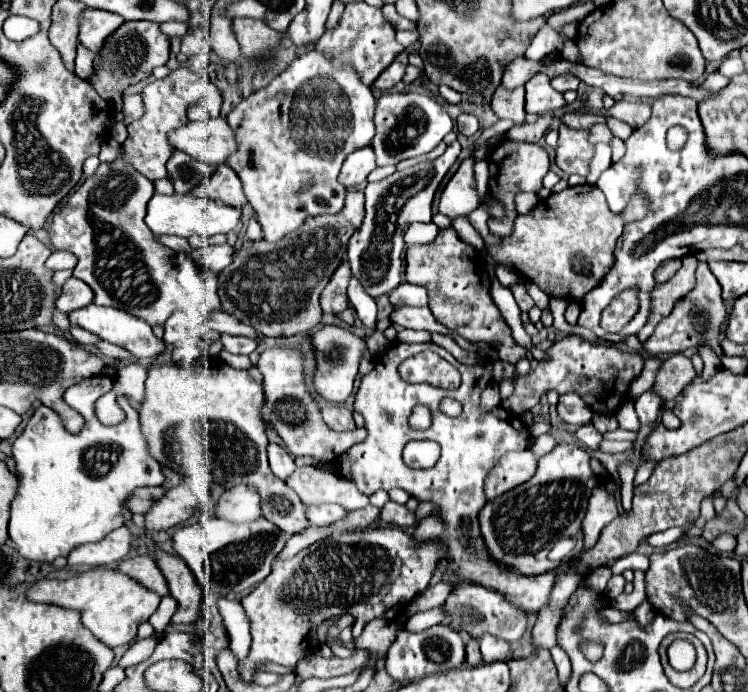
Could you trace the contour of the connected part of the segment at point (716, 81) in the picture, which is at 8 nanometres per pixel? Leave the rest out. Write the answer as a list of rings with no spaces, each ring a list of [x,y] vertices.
[[[713,72],[713,74],[709,74],[709,76],[705,78],[705,82],[701,84],[701,90],[711,90],[711,92],[717,92],[717,90],[725,88],[727,80],[729,80],[729,78],[721,76],[719,72]]]

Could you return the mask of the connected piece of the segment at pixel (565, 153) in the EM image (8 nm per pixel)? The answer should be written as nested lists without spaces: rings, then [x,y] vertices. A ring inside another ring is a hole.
[[[559,126],[559,146],[557,146],[557,166],[567,174],[589,174],[589,164],[593,160],[595,146],[589,144],[587,130],[573,130]]]

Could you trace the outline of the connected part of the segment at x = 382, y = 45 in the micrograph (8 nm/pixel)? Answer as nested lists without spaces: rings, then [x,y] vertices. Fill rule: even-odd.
[[[353,2],[345,6],[341,24],[335,30],[327,30],[325,36],[317,42],[315,46],[319,52],[325,56],[333,56],[335,66],[345,66],[349,64],[361,78],[363,84],[371,86],[373,80],[393,62],[393,58],[403,50],[403,46],[397,44],[395,40],[395,30],[393,26],[383,18],[381,8],[369,6],[365,2]]]

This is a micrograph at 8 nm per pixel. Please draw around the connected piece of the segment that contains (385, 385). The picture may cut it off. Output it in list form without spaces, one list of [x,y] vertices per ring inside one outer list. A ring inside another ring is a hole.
[[[433,342],[427,344],[391,344],[387,352],[375,362],[373,372],[369,372],[355,394],[355,410],[365,418],[367,438],[355,444],[349,452],[341,456],[341,474],[353,480],[359,492],[371,496],[375,490],[391,490],[401,488],[409,496],[417,498],[419,502],[433,502],[437,506],[435,514],[439,514],[441,522],[449,536],[443,540],[445,556],[457,566],[457,578],[463,582],[481,584],[505,600],[509,600],[517,610],[525,614],[539,614],[543,606],[551,600],[551,590],[561,574],[573,570],[581,554],[573,556],[567,564],[559,566],[557,570],[537,574],[537,576],[523,576],[513,568],[505,568],[501,562],[489,556],[487,544],[481,536],[479,528],[479,510],[485,506],[487,498],[483,492],[483,480],[487,472],[497,464],[501,454],[511,450],[525,450],[529,446],[529,428],[517,416],[505,408],[495,408],[489,414],[481,414],[479,398],[483,388],[491,380],[491,366],[485,362],[467,366],[457,362],[445,348],[439,348]],[[421,350],[433,350],[447,362],[451,362],[461,372],[461,386],[457,390],[443,390],[431,384],[409,384],[399,378],[397,366],[405,358],[413,356]],[[445,396],[451,396],[463,404],[463,414],[457,418],[449,418],[439,412],[437,402]],[[425,404],[431,410],[431,426],[427,430],[415,430],[409,426],[409,416],[413,414],[413,406]],[[409,440],[433,440],[441,446],[441,458],[433,468],[427,470],[413,470],[403,462],[403,448]]]

